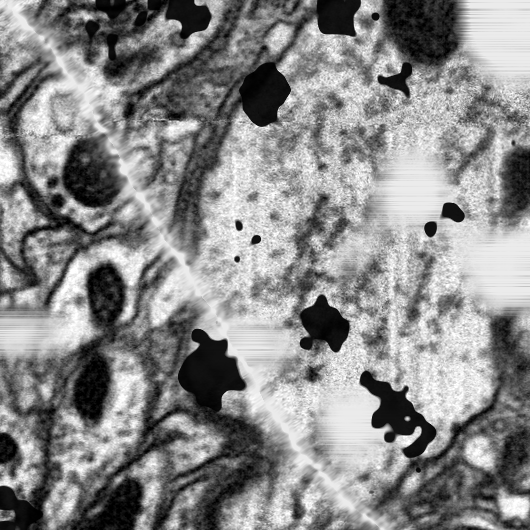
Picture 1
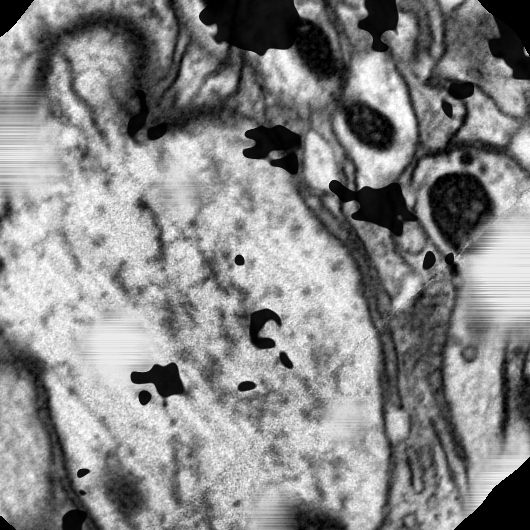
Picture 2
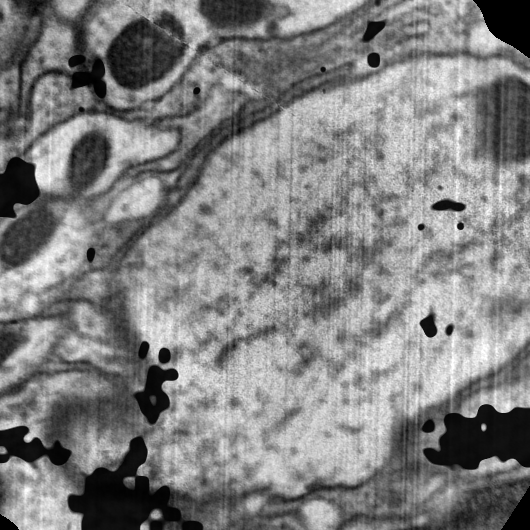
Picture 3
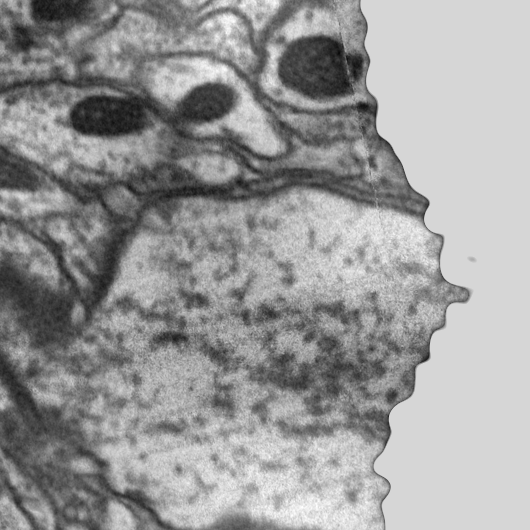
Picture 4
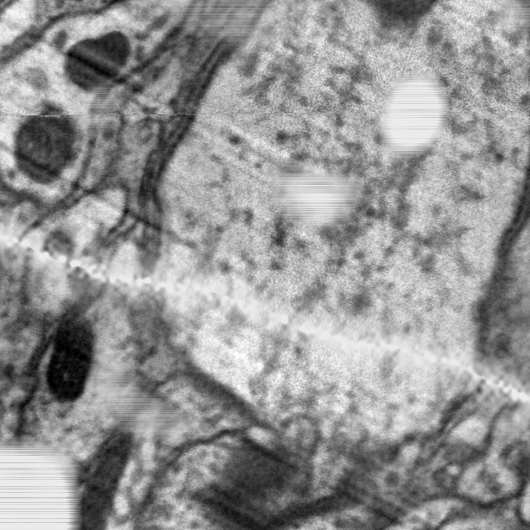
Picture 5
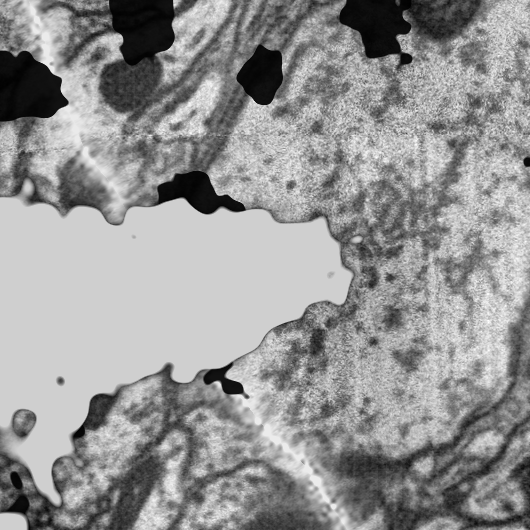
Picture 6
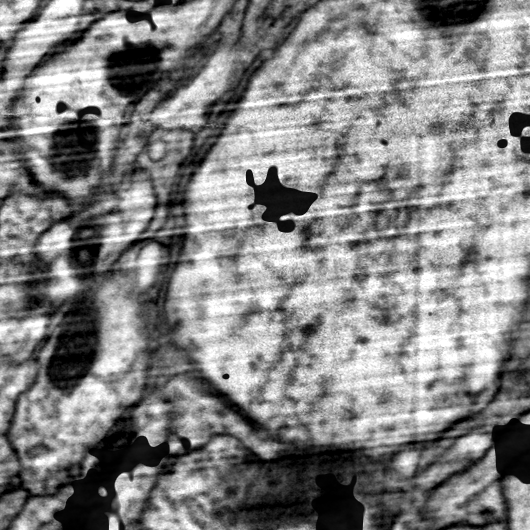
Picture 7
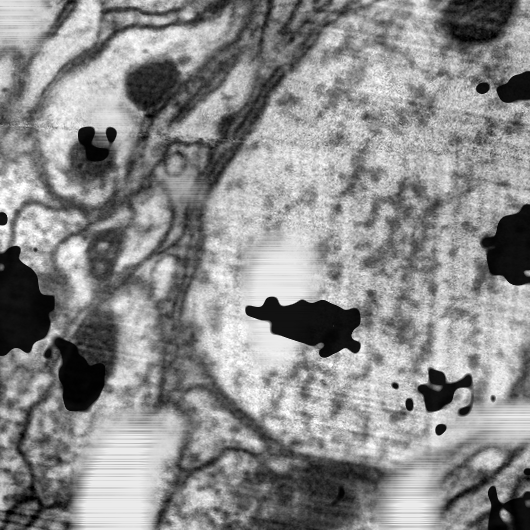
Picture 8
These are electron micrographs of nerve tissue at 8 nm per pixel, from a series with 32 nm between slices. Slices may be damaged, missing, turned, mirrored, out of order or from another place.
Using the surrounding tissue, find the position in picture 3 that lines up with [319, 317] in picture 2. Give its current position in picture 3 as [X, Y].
[283, 164]

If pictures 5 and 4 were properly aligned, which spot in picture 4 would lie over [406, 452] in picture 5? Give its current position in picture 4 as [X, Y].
[91, 464]

